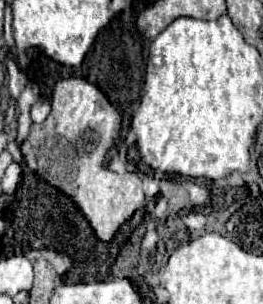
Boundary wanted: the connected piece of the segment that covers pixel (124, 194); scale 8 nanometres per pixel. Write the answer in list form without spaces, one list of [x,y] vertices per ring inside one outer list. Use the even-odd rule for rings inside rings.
[[[81,77],[66,78],[54,88],[52,114],[43,123],[34,123],[22,144],[28,168],[74,200],[102,242],[110,242],[116,230],[148,203],[136,174],[116,174],[102,165],[119,135],[120,122],[120,112],[96,85]],[[56,136],[62,136],[62,142]]]

